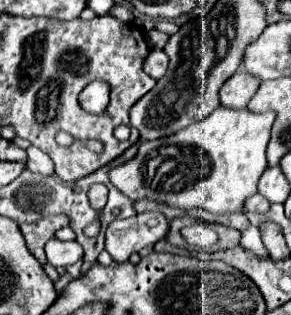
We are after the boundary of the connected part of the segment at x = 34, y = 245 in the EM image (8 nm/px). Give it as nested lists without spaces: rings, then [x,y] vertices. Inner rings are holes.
[[[52,215],[52,217],[46,217],[46,219],[40,219],[38,223],[22,223],[20,229],[22,229],[22,235],[26,239],[26,247],[30,249],[30,253],[40,261],[40,265],[44,267],[46,275],[52,281],[58,279],[58,271],[51,265],[48,265],[46,261],[46,255],[44,255],[44,245],[50,237],[54,237],[52,229],[58,231],[60,227],[66,227],[68,225],[68,217],[66,215]]]

